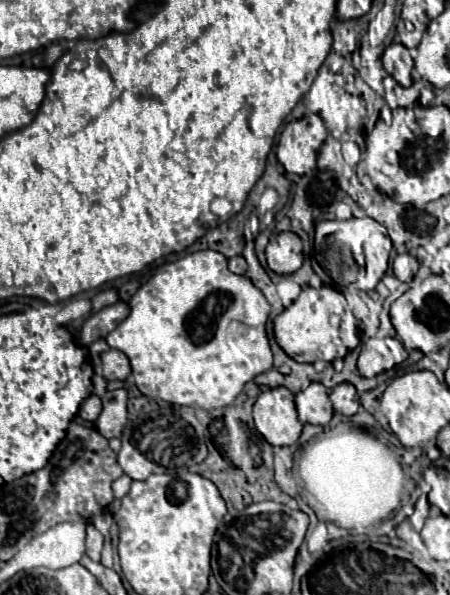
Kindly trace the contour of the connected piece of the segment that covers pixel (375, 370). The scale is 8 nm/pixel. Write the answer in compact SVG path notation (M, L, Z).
M373 337L361 347L361 353L357 359L357 369L363 377L375 377L375 375L391 369L393 365L395 365L393 355L381 337Z

